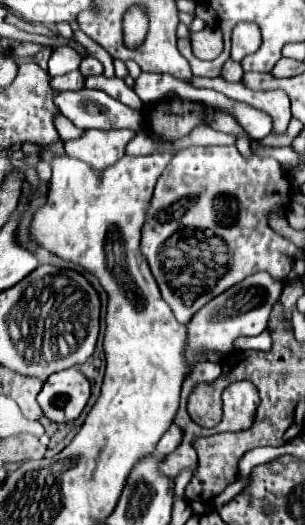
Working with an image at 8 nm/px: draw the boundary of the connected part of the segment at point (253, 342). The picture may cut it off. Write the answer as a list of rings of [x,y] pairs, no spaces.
[[[265,330],[259,336],[241,336],[235,340],[235,350],[261,350],[267,352],[271,350],[271,336]]]

